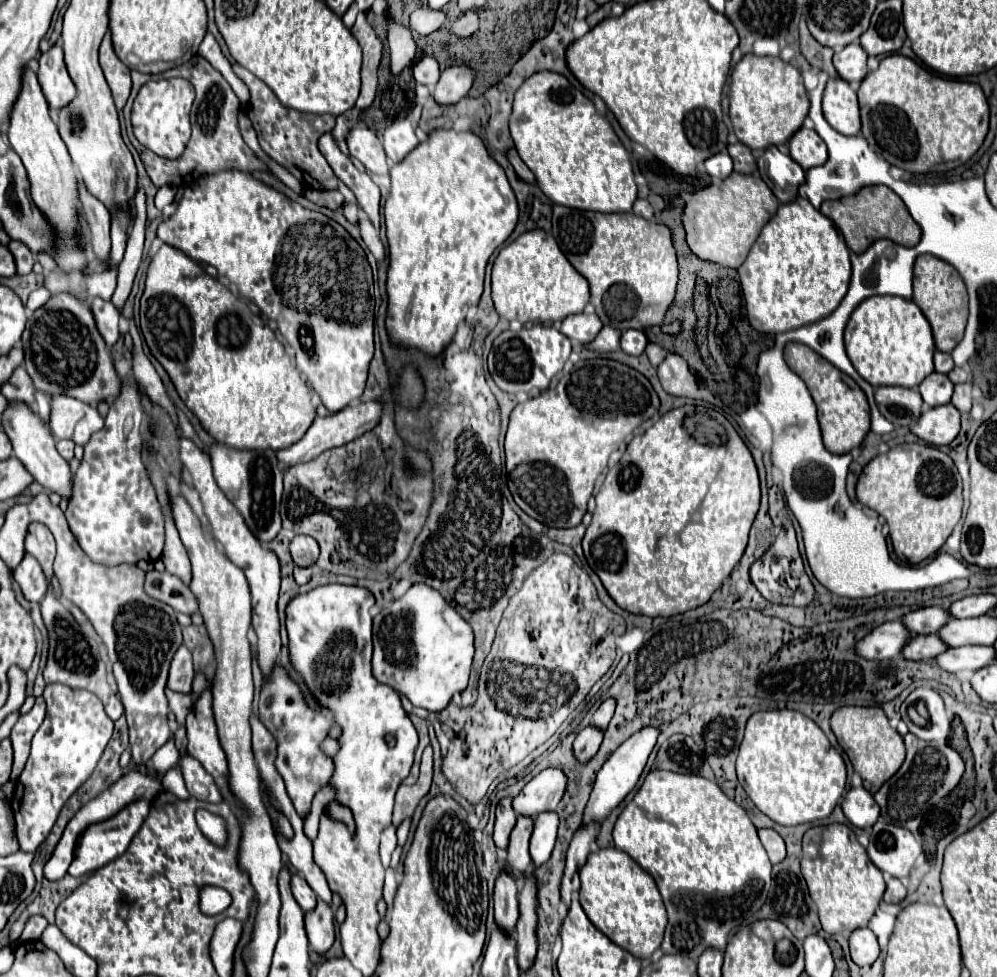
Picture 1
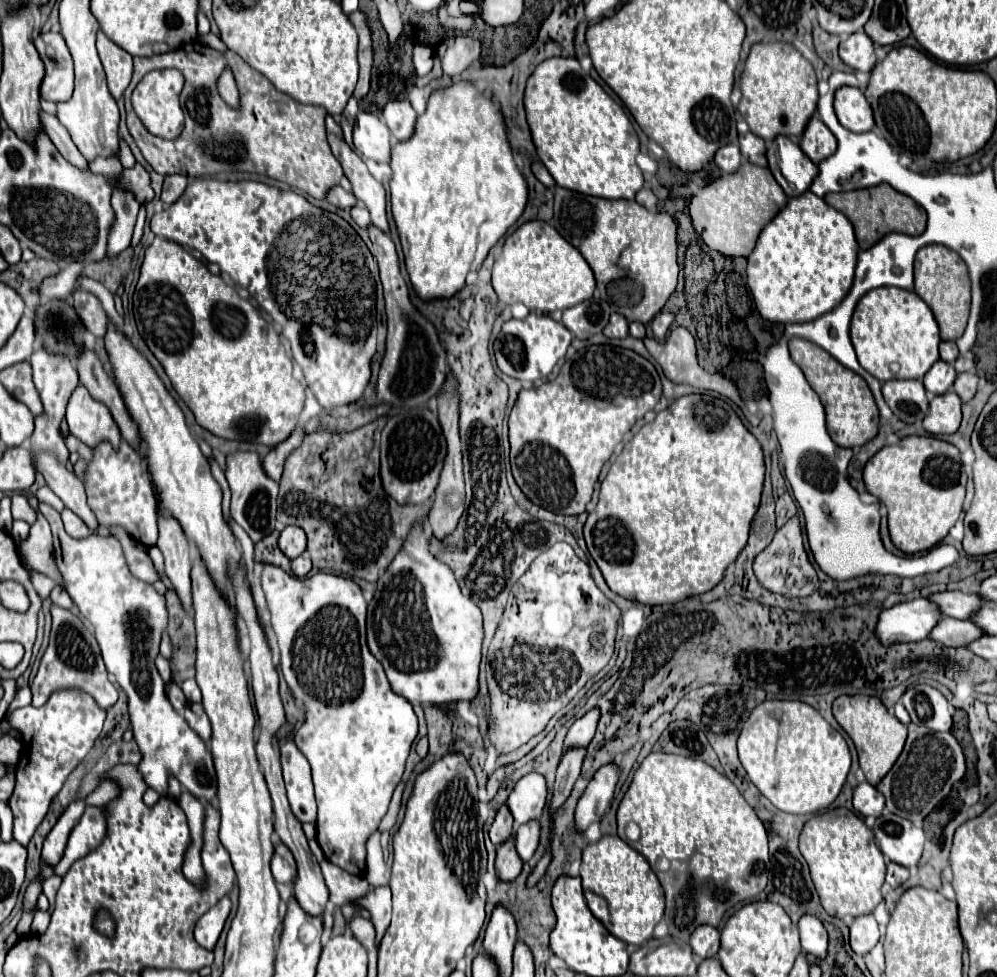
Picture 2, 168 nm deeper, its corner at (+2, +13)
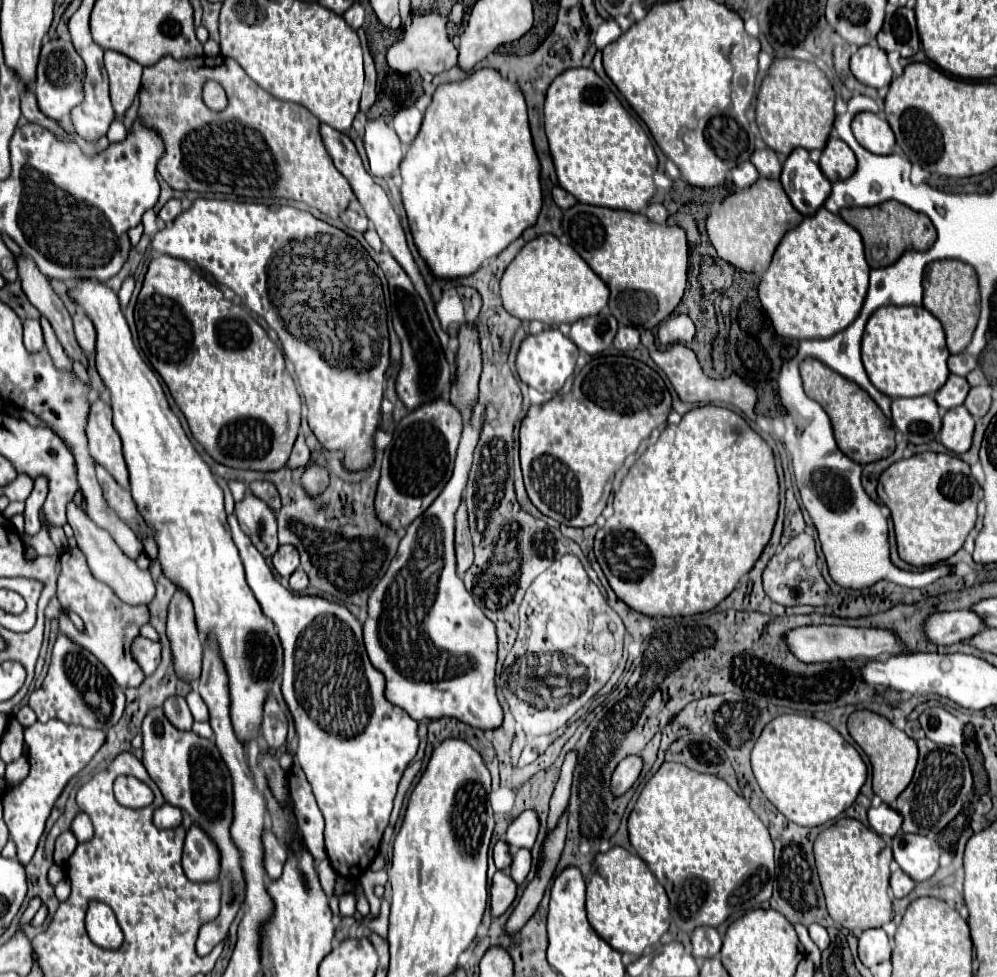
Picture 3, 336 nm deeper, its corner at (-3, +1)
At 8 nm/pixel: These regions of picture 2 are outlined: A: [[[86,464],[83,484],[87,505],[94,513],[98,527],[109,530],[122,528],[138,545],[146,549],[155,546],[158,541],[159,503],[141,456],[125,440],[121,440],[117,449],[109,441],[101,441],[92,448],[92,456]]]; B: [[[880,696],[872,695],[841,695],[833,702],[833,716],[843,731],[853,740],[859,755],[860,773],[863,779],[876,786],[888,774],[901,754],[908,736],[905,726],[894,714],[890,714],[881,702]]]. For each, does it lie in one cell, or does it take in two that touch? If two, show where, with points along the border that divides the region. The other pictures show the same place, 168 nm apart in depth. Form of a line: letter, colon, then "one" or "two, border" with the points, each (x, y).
A: one
B: one

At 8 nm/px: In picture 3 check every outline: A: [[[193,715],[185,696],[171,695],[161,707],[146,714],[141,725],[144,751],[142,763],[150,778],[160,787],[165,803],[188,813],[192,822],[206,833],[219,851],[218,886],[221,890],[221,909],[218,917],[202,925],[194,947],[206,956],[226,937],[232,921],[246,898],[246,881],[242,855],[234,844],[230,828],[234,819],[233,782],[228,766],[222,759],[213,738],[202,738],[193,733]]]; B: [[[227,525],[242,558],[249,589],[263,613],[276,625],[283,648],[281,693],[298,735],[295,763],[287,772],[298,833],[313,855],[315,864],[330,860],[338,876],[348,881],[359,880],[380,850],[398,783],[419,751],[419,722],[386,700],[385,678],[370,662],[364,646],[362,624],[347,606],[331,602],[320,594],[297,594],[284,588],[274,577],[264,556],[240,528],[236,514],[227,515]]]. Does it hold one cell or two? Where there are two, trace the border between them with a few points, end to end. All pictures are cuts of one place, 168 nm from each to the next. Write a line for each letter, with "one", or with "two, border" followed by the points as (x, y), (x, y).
A: two, border (161, 707), (165, 718), (176, 728), (190, 730)
B: two, border (295, 763), (302, 769), (323, 817), (324, 827), (322, 836), (329, 859)

